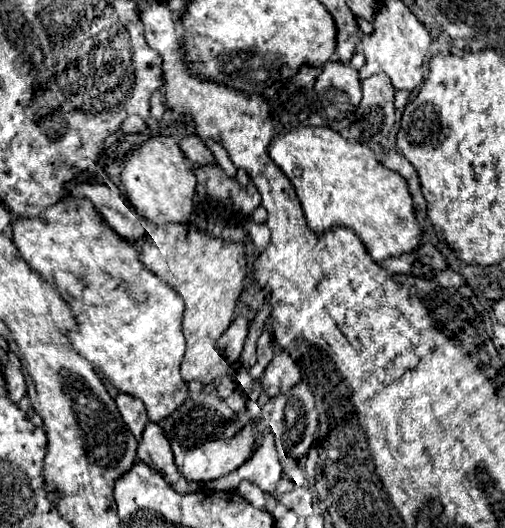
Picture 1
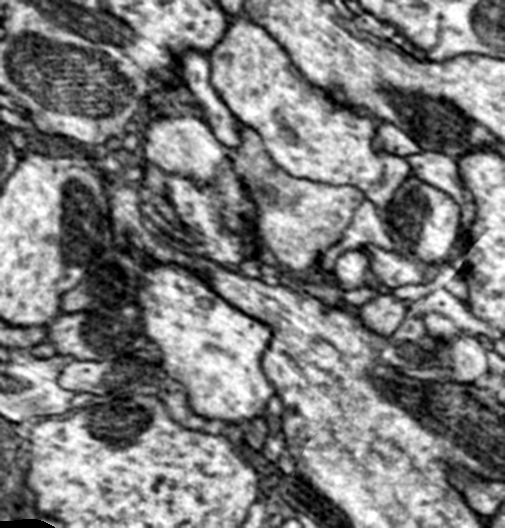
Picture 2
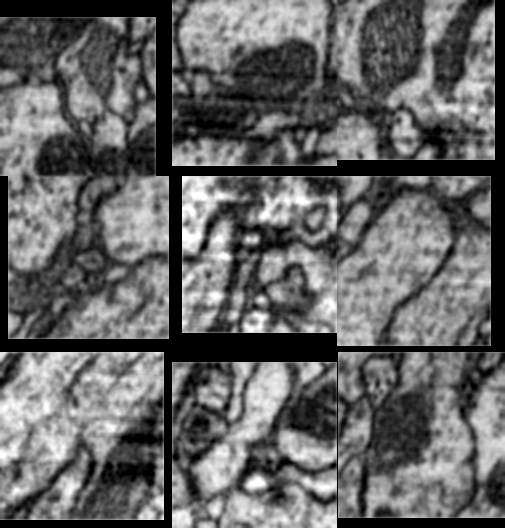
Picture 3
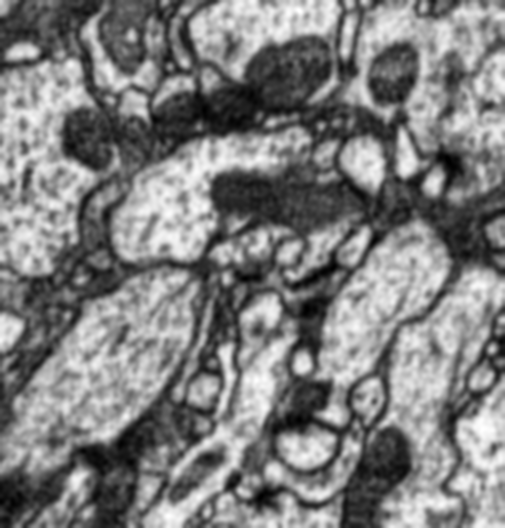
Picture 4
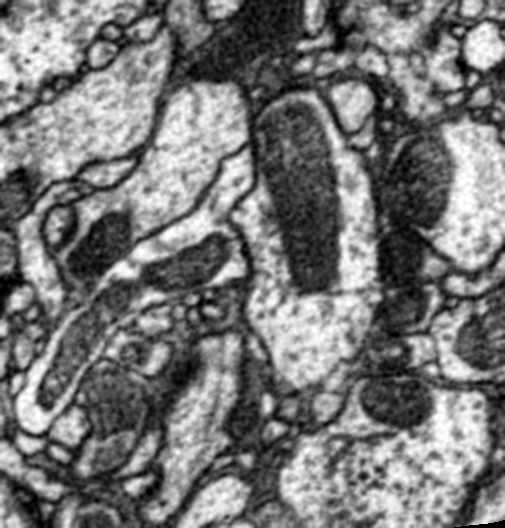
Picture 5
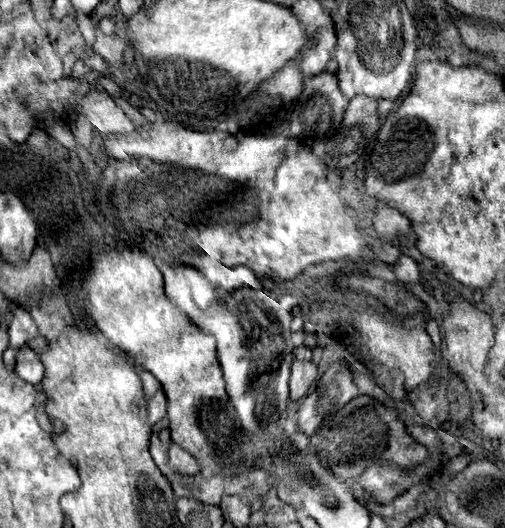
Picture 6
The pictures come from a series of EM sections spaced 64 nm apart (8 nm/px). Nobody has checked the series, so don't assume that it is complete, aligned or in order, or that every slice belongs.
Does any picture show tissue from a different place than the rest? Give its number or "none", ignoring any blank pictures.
none

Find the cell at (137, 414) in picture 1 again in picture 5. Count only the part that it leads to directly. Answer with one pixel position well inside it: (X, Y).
(109, 174)

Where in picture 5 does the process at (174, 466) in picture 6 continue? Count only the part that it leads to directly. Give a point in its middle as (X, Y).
(58, 227)

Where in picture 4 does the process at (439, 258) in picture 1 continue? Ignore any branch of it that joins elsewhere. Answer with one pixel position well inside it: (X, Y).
(100, 261)

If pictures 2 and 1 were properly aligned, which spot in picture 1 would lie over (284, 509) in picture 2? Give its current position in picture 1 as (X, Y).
(481, 305)

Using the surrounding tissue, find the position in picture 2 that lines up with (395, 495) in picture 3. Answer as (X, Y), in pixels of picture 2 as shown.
(504, 136)

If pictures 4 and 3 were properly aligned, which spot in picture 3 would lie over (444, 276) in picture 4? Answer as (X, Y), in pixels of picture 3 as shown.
(439, 258)

